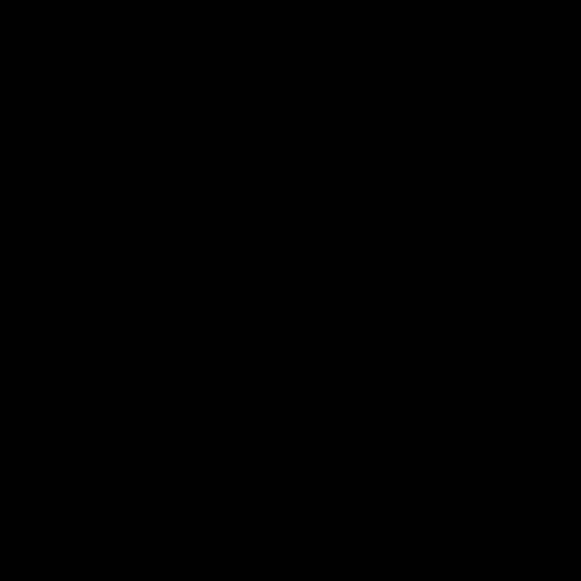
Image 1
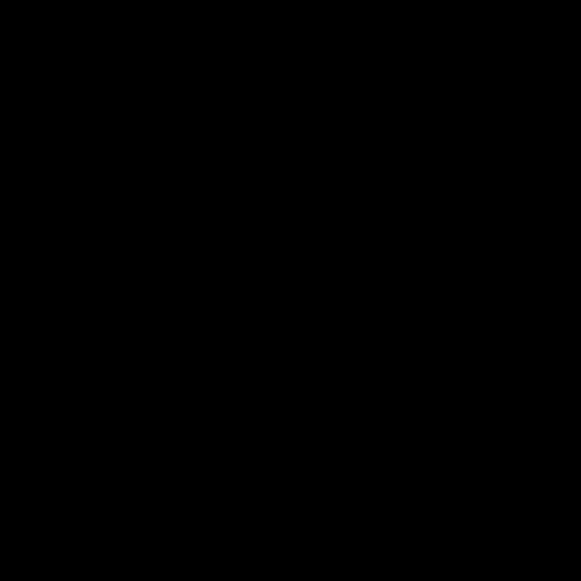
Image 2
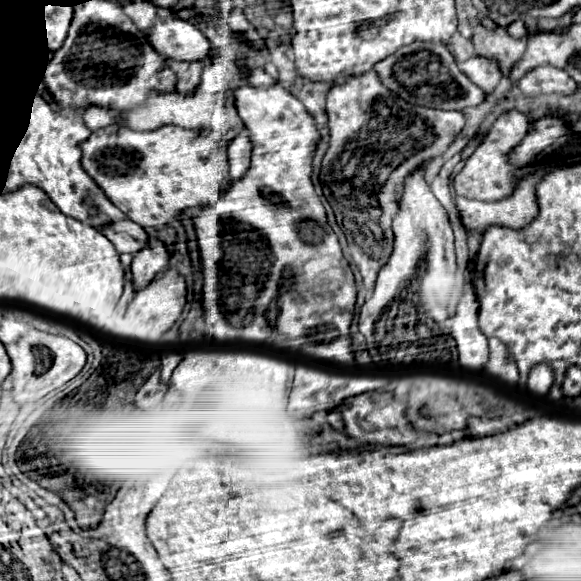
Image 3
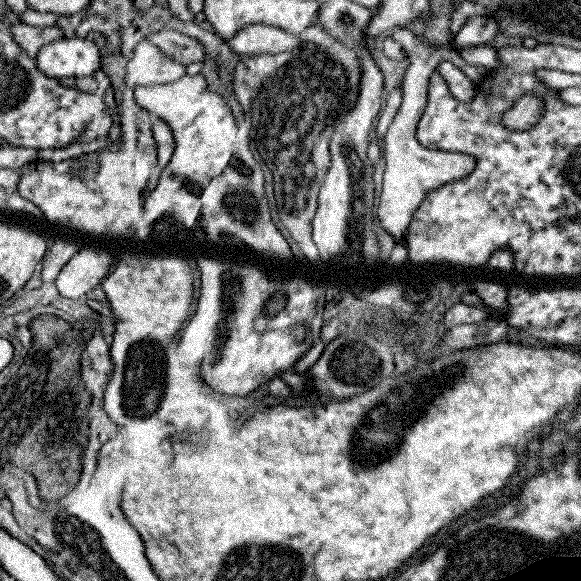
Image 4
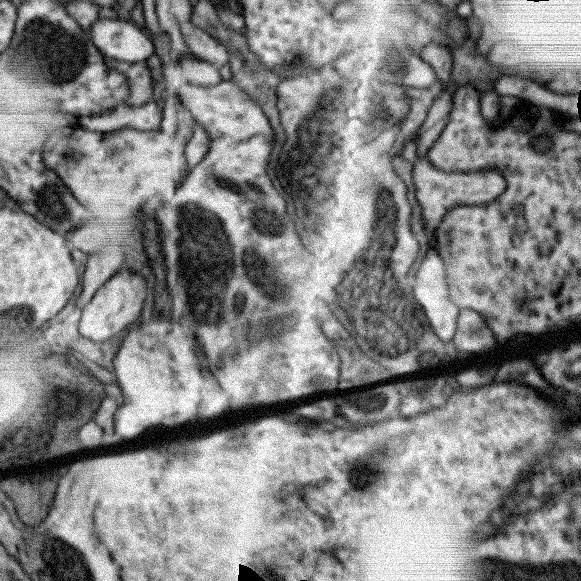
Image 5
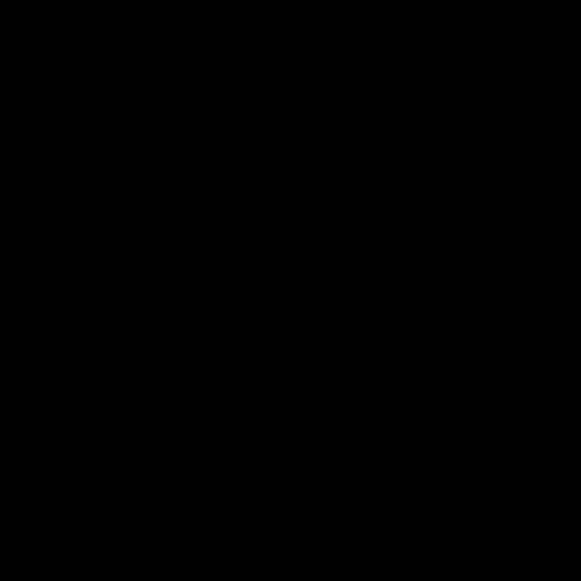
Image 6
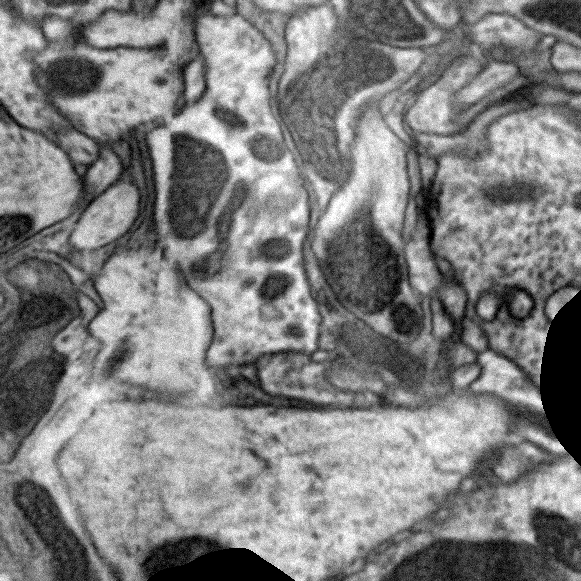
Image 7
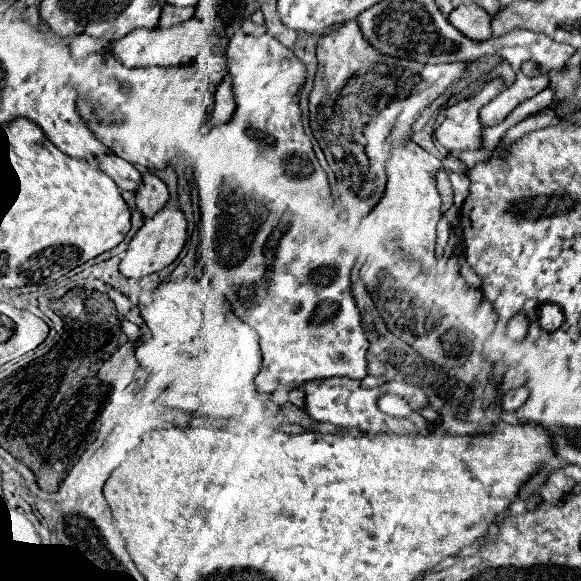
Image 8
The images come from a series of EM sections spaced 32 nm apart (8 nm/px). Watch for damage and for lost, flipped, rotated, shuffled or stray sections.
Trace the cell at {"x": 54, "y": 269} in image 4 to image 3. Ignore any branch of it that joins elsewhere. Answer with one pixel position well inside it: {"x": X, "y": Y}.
{"x": 154, "y": 258}

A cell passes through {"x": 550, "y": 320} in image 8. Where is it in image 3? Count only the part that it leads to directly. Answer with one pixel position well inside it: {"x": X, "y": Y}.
{"x": 574, "y": 383}

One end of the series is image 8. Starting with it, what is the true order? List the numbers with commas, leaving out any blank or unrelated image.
8, 7, 3, 5, 4

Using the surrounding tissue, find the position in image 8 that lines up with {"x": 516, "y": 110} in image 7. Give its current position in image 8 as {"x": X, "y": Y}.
{"x": 546, "y": 125}

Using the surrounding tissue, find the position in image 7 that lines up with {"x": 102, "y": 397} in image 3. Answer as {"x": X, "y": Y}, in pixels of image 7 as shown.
{"x": 21, "y": 338}

